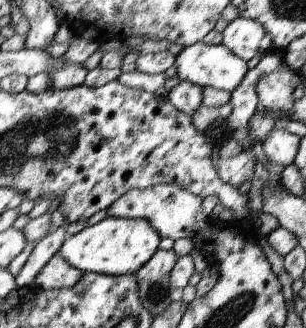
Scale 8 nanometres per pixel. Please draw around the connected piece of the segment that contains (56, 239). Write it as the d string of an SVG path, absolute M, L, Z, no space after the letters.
M66 225L55 229L47 237L44 237L41 241L38 241L36 248L28 257L28 261L22 271L18 273L16 278L17 288L34 286L34 279L36 275L42 271L42 268L54 255L58 254L64 239L66 239L67 227Z

